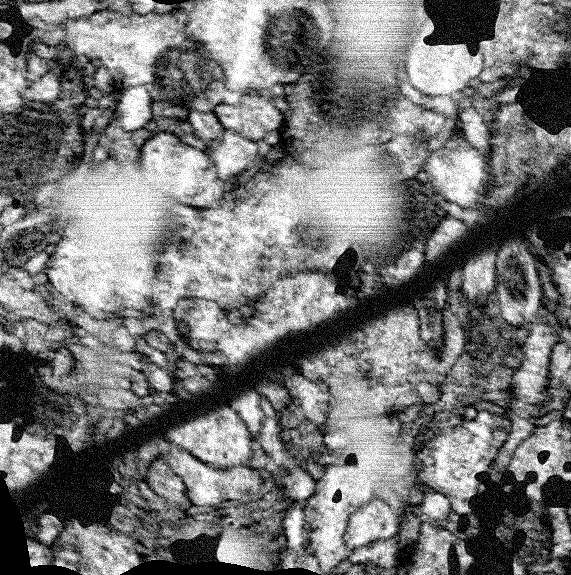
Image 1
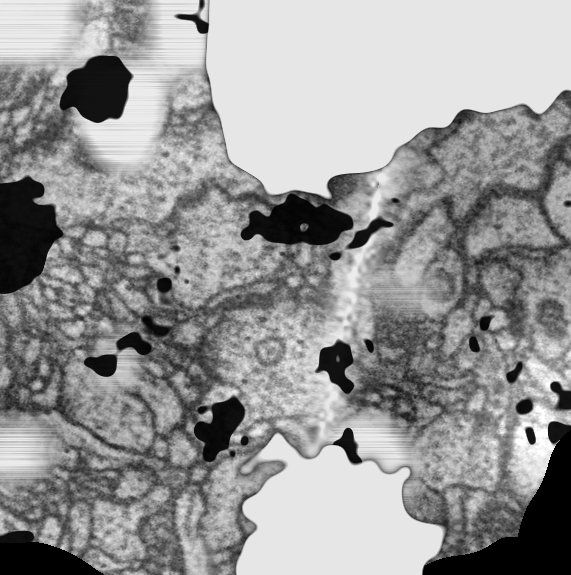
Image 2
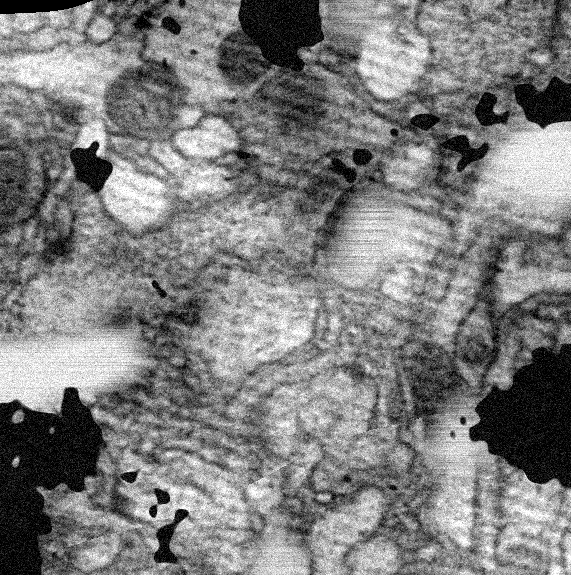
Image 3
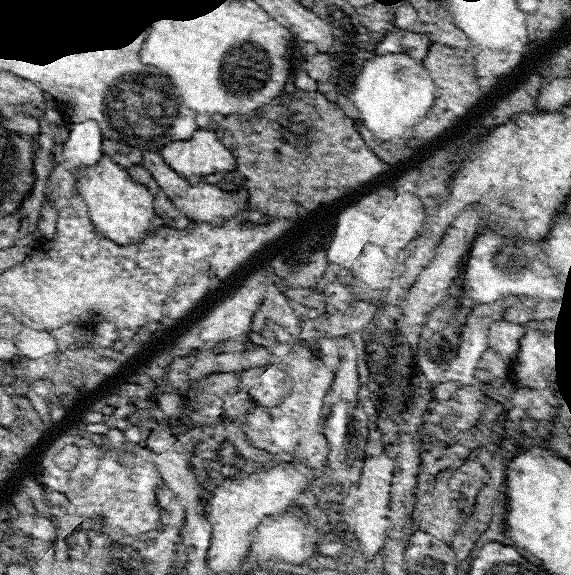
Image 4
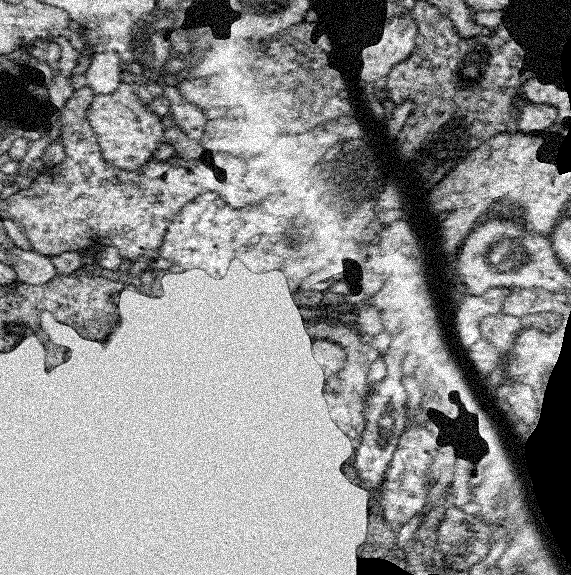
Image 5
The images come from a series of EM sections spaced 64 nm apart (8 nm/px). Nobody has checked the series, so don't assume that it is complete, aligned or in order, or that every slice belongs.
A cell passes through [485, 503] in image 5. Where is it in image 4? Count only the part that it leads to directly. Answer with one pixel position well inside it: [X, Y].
[472, 477]

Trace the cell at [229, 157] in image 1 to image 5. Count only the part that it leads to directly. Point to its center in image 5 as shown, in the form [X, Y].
[224, 134]

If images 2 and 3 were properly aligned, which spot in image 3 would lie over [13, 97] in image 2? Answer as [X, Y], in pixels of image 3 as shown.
[21, 210]

